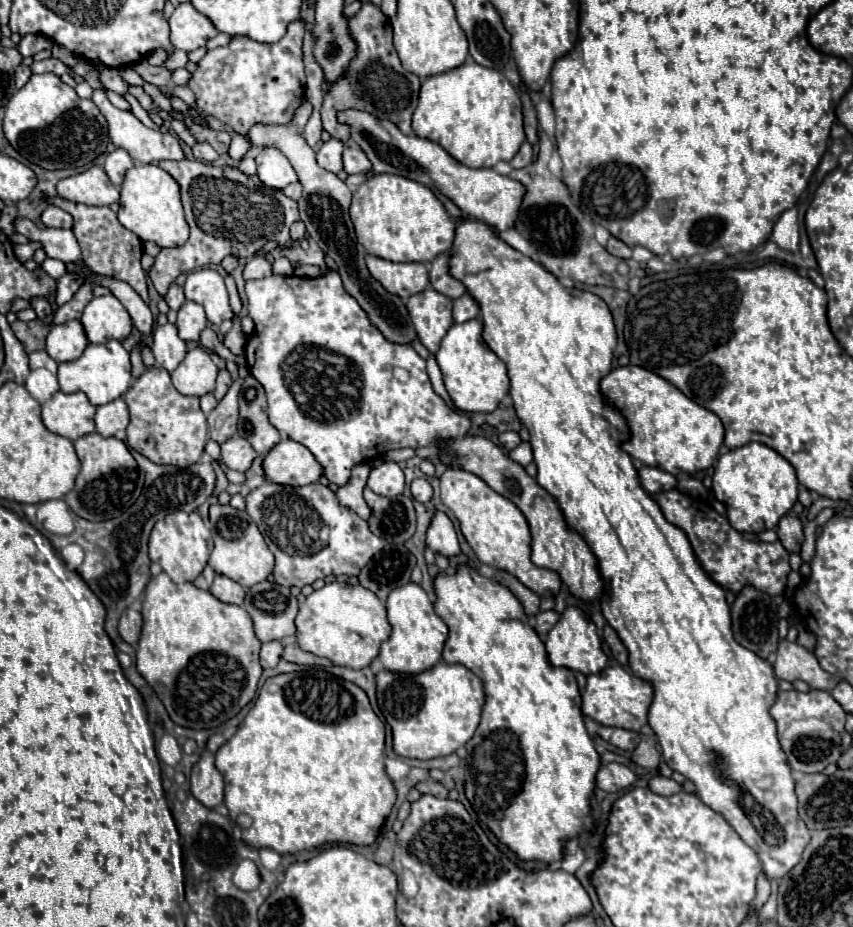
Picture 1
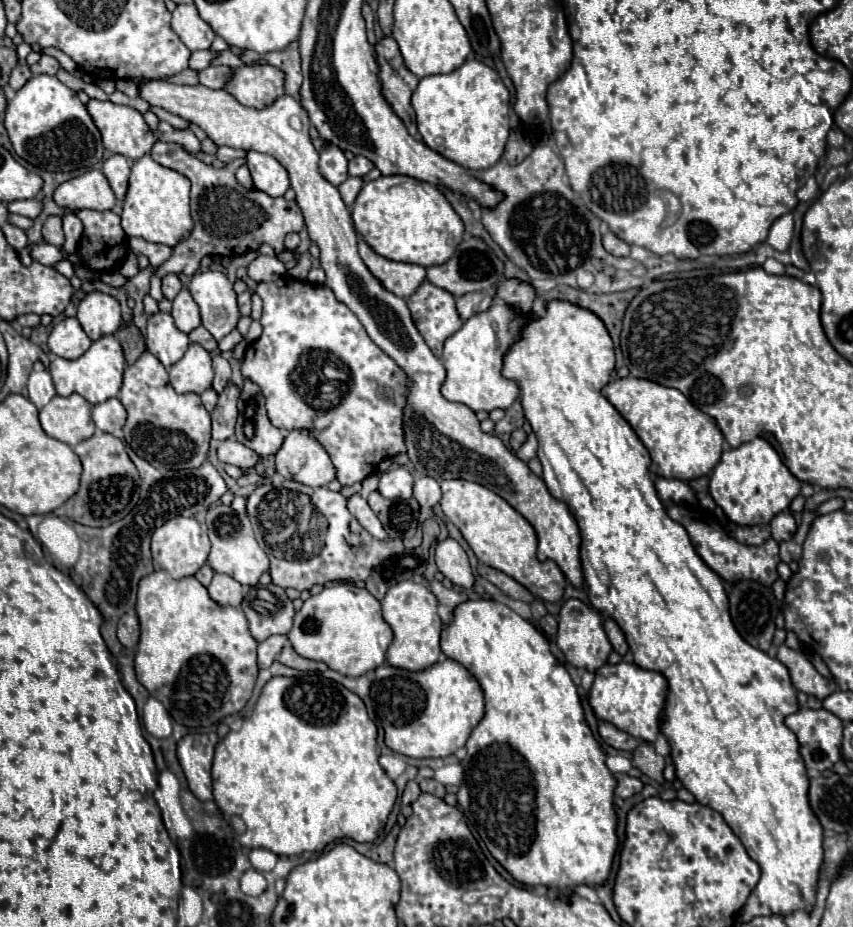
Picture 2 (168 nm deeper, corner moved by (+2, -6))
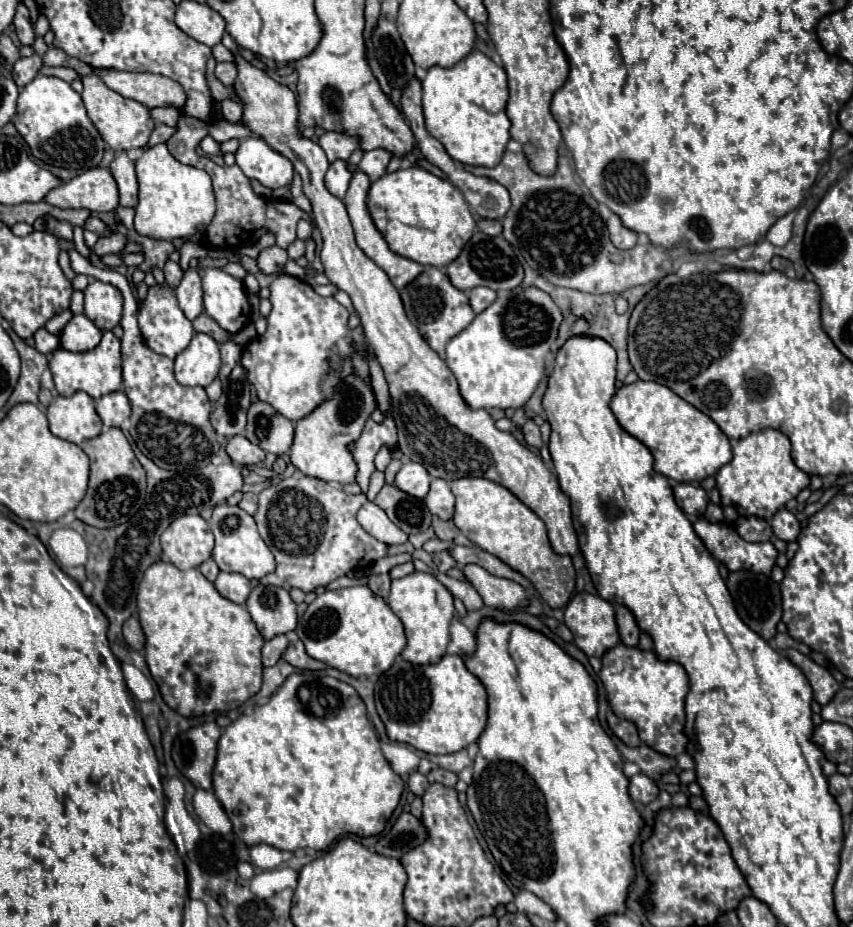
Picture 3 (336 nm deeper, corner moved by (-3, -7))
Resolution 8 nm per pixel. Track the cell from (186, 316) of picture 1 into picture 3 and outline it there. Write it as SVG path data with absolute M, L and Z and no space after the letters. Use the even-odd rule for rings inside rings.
M187 269L181 285L175 289L175 297L177 303L181 307L181 311L185 313L185 317L189 321L193 321L195 317L199 317L203 313L203 289L201 289L201 277L195 269Z

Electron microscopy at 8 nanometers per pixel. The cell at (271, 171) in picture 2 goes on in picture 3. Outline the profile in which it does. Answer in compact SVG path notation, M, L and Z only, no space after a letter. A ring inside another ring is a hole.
M247 137L235 153L237 165L249 179L257 179L269 189L289 187L293 181L293 165L281 153L273 151L263 139Z

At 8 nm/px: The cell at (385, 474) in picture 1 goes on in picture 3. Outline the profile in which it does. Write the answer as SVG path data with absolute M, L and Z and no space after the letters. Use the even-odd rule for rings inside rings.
M405 463L399 473L395 475L395 487L403 489L403 493L411 493L413 497L423 499L429 491L429 483L431 483L431 475L427 473L427 469L419 463Z

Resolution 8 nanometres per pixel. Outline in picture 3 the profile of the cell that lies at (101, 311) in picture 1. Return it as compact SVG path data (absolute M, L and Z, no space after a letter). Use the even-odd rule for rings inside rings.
M91 281L85 293L85 315L101 329L111 331L119 325L123 315L123 297L121 293L103 281Z

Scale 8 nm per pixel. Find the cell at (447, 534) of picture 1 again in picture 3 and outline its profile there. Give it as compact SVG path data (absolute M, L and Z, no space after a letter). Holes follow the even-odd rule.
M465 565L463 573L467 573L467 581L477 589L485 605L505 611L513 611L519 605L525 605L535 593L535 589L523 589L515 581L493 577L481 565Z

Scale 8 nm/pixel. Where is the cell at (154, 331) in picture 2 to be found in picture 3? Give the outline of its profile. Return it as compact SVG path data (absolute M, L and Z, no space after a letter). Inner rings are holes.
M159 285L151 287L147 299L143 301L143 307L139 311L139 329L147 347L169 359L175 359L183 349L187 349L187 345L191 343L191 337L195 335L191 321L179 309L171 287L159 287Z

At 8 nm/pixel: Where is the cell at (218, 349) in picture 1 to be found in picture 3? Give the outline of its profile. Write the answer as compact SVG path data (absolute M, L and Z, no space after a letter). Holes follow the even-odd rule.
M201 313L195 321L193 321L193 329L195 329L195 333L207 333L207 335L211 335L219 345L223 343L223 341L229 341L231 339L231 335L227 333L227 331L223 331L209 315L205 315L205 313Z

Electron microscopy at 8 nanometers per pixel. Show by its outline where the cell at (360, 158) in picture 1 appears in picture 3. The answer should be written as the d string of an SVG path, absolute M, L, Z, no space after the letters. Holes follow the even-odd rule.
M383 149L367 151L363 155L363 159L359 161L359 171L363 171L371 181L377 181L385 173L385 167L387 167L389 159L391 159L391 155Z

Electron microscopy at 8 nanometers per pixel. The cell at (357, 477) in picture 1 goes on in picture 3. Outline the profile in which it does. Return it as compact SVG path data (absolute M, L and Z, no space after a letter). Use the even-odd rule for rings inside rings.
M367 501L359 513L357 513L357 521L361 523L361 527L371 533L375 539L387 543L387 545L401 545L407 541L407 535L395 527L391 523L391 519L385 515L385 511L381 507L377 507L375 503Z

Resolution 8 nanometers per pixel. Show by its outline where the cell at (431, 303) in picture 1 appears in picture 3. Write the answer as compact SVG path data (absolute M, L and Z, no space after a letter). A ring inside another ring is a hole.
M427 267L415 281L411 281L401 291L401 299L403 299L409 321L421 331L421 335L425 337L429 347L441 359L445 359L445 345L449 343L449 339L453 339L457 333L461 333L475 319L475 313L469 307L467 295L463 291L455 289L451 285L451 281L447 279L447 275L437 267Z

